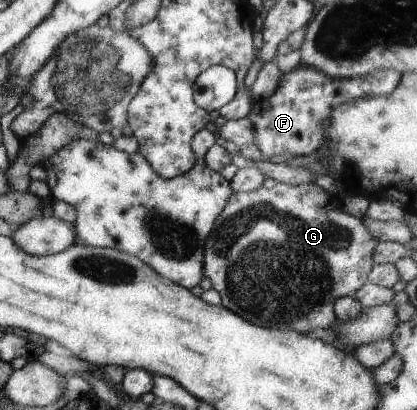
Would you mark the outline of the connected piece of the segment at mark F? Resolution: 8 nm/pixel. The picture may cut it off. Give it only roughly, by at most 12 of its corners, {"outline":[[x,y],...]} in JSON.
{"outline":[[298,65],[247,117],[264,159],[315,155],[334,107],[391,93],[398,71],[333,79]]}

